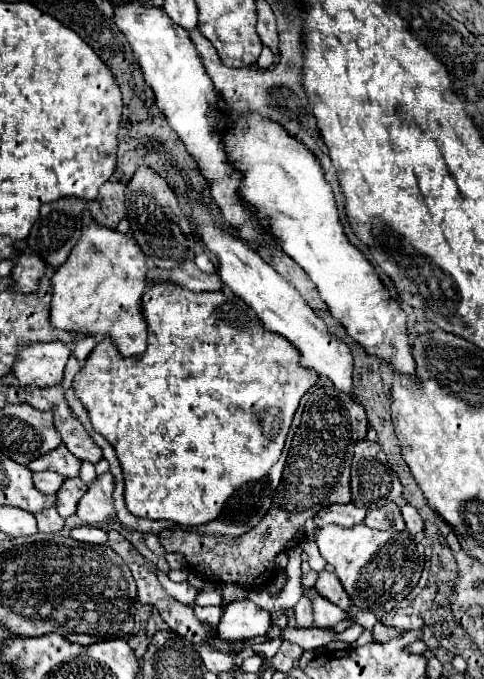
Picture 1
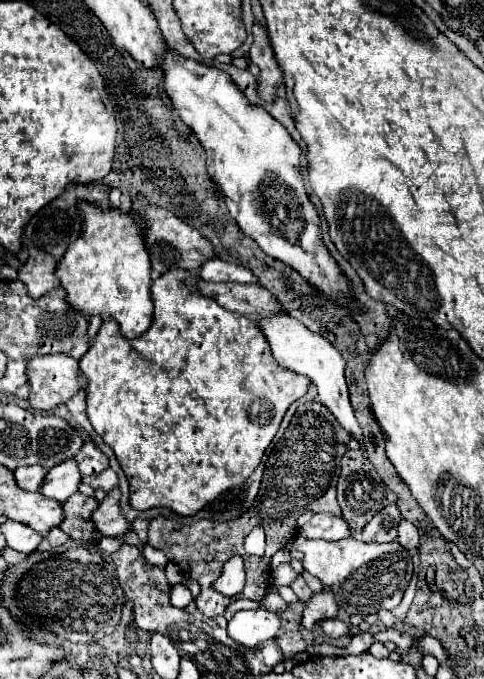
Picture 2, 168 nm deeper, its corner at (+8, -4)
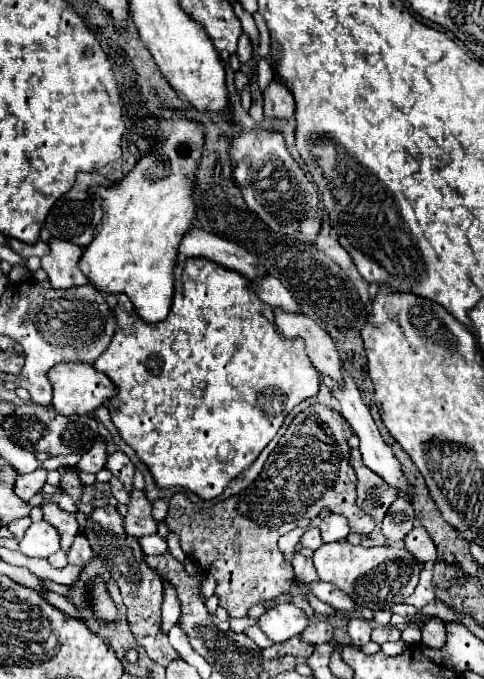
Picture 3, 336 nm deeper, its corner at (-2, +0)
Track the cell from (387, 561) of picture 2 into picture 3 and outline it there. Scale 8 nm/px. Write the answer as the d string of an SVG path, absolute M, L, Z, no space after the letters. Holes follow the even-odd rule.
M348 541L324 543L320 549L314 551L312 559L320 581L334 583L358 607L368 607L372 611L390 609L396 603L404 603L404 599L408 599L414 593L422 569L422 563L418 563L418 559L410 555L410 551L394 545L360 547Z

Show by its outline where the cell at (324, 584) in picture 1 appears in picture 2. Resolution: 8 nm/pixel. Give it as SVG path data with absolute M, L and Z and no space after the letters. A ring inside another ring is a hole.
M324 589L322 593L312 595L310 601L306 603L306 609L302 615L302 627L312 631L316 623L320 623L324 619L332 619L332 617L336 617L336 613L338 613L338 605L332 599L332 593Z

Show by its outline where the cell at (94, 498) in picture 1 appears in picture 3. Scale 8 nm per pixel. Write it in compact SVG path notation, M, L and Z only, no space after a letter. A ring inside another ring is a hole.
M134 489L130 493L130 503L128 503L128 513L124 517L124 527L126 527L126 533L132 537L144 537L144 535L156 533L158 523L150 515L150 501L138 489Z

